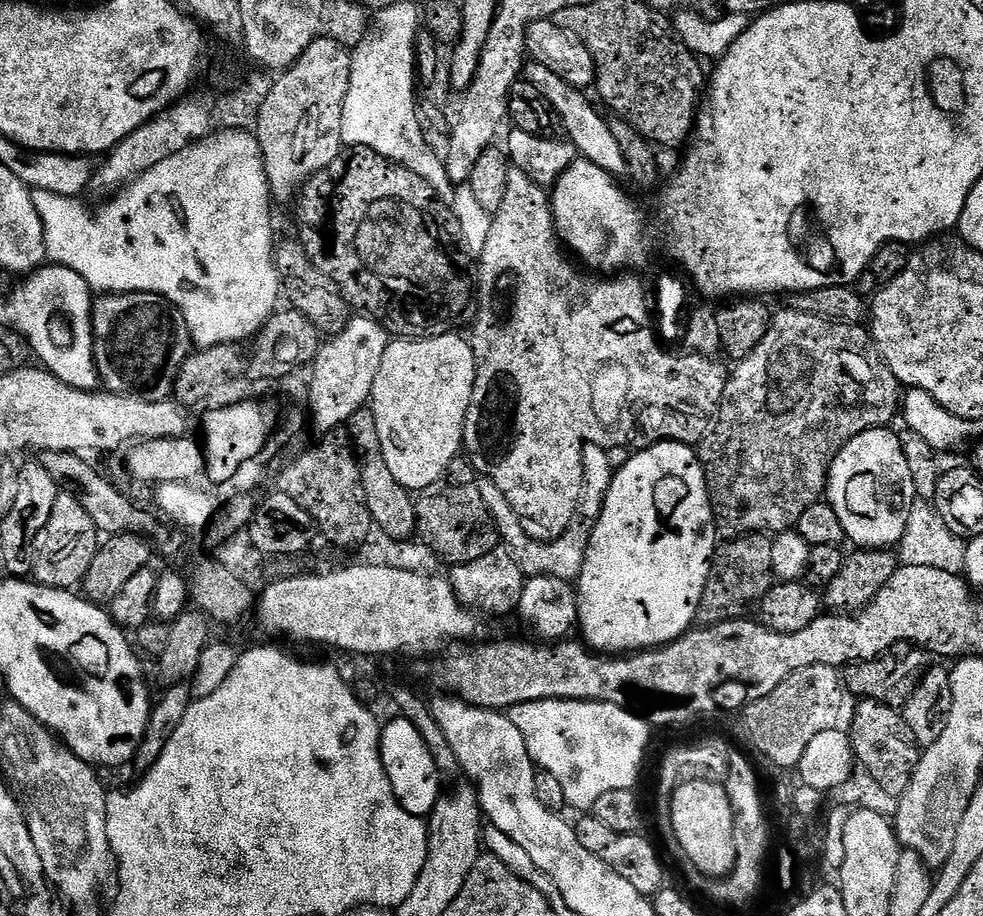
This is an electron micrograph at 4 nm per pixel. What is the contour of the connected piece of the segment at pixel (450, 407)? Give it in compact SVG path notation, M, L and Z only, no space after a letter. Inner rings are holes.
M463 335L423 336L421 340L396 338L382 357L370 407L378 422L386 466L403 488L419 494L448 475L448 468L464 447L464 419L476 381L476 359Z

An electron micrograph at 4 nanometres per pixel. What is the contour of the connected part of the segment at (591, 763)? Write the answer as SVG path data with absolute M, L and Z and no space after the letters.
M543 700L522 702L522 706L507 709L506 715L526 738L526 750L537 769L554 774L555 780L566 793L566 805L571 808L591 810L594 802L610 790L635 789L640 767L644 764L644 751L648 748L648 724L640 716L627 712L627 707L585 700Z

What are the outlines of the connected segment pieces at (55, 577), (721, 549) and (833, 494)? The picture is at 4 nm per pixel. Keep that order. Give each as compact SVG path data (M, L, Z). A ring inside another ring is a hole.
M61 492L59 498L54 502L54 510L50 514L50 522L46 522L46 526L36 539L31 579L35 583L45 584L47 588L75 589L77 586L83 585L86 578L86 570L90 570L90 562L94 562L94 554L97 547L98 533L90 514L86 514L86 509L78 502L78 498L74 498L74 494Z
M767 535L739 536L736 540L721 543L712 559L710 578L698 606L697 621L701 625L711 626L724 620L738 620L745 615L748 607L755 605L772 588L774 577L770 550L772 540Z
M891 427L871 428L846 442L842 450L834 458L828 471L826 502L838 514L838 522L842 522L842 530L849 541L856 543L860 550L888 550L900 543L903 531L906 530L908 508L917 499L914 481L906 464L898 435L891 432Z

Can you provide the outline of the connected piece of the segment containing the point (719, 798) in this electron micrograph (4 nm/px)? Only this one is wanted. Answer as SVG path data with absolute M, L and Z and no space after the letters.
M685 780L671 793L672 832L680 843L686 859L695 871L709 878L723 878L732 871L736 851L734 850L734 814L730 806L728 791L723 784Z

